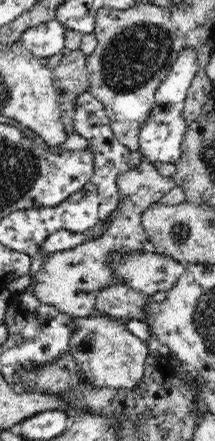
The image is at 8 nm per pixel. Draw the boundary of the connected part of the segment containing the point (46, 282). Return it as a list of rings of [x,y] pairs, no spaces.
[[[142,155],[138,166],[118,174],[116,184],[122,204],[118,216],[96,240],[47,256],[42,269],[33,277],[32,282],[32,293],[39,302],[50,304],[59,312],[73,318],[91,317],[95,315],[96,294],[109,285],[123,285],[125,282],[113,272],[113,253],[140,253],[150,248],[146,231],[142,226],[142,211],[152,203],[158,203],[167,192],[170,192],[176,186],[174,179],[160,175],[154,165]]]

